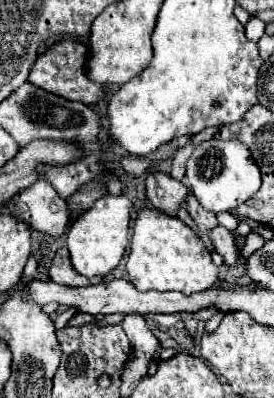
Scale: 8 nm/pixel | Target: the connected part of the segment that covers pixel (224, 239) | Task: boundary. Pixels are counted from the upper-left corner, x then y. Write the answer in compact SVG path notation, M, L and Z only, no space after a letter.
M216 225L214 229L210 229L210 239L214 243L214 247L220 251L220 255L224 257L224 263L226 265L236 265L238 263L238 253L236 253L236 247L234 247L234 235L222 227L222 225Z

